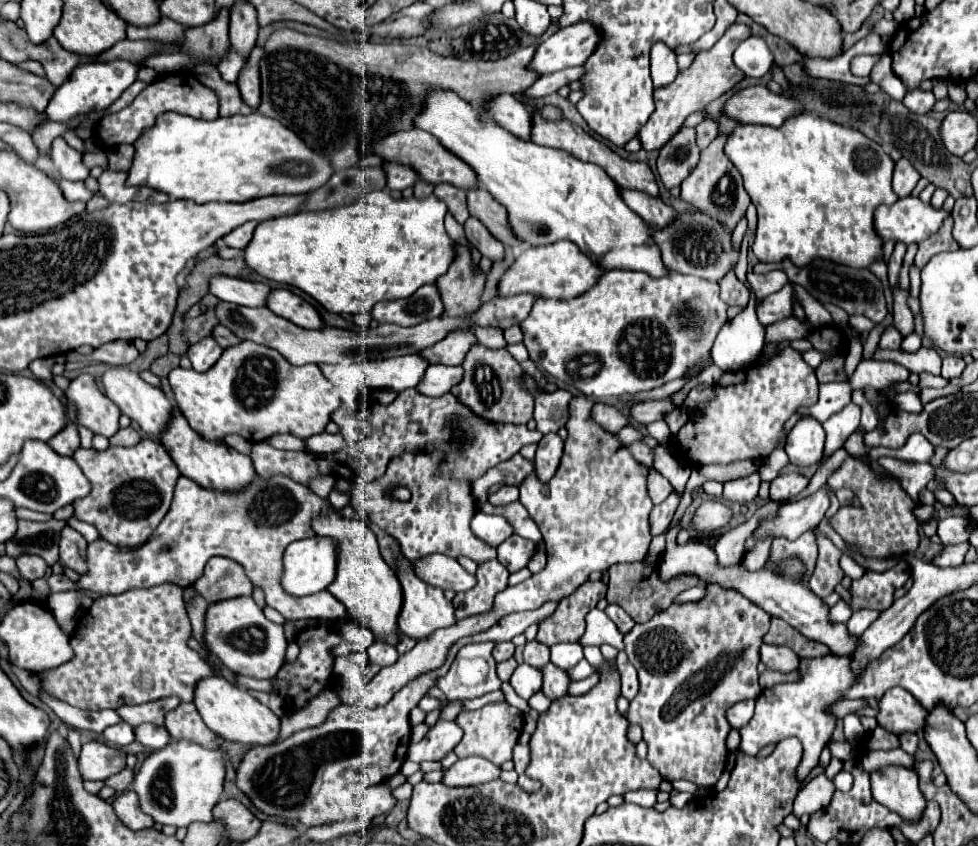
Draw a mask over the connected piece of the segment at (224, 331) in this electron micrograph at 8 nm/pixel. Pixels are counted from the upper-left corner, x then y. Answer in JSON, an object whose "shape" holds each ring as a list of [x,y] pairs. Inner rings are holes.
{"shape":[[[218,325],[216,329],[214,329],[214,335],[212,335],[224,349],[226,347],[232,347],[232,345],[236,345],[240,339],[228,329],[228,327],[224,327],[224,325]]]}

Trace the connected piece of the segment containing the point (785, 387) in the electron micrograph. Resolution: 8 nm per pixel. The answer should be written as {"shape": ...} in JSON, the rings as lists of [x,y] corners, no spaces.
{"shape":[[[784,347],[776,357],[772,357],[762,367],[748,367],[734,373],[724,373],[720,383],[716,385],[716,399],[700,405],[690,421],[680,429],[678,443],[682,447],[682,455],[688,457],[692,453],[692,465],[728,465],[740,459],[764,459],[778,445],[784,443],[784,423],[794,415],[794,411],[802,405],[814,405],[818,401],[818,379],[814,369],[804,363],[802,353],[792,347]]]}

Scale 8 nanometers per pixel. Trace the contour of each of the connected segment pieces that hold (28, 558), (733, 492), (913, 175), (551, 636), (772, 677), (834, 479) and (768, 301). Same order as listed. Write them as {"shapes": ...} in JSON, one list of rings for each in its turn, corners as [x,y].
{"shapes":[[[[20,555],[16,559],[16,567],[18,567],[20,575],[24,575],[24,579],[28,579],[28,581],[36,581],[36,579],[44,577],[46,569],[48,569],[44,559],[40,559],[38,555]]],[[[752,473],[750,477],[724,483],[724,497],[726,497],[728,501],[748,503],[748,501],[756,499],[758,487],[760,487],[760,475],[758,475],[758,473]]],[[[902,157],[894,169],[894,179],[892,179],[894,193],[898,197],[908,197],[912,193],[912,189],[916,187],[918,179],[920,179],[920,173],[912,167],[912,163],[908,163],[908,159]]],[[[586,581],[572,597],[558,603],[556,611],[538,625],[536,641],[544,645],[554,643],[574,643],[584,633],[584,619],[590,609],[596,607],[600,599],[606,597],[606,585],[602,581]]],[[[766,669],[762,675],[760,675],[760,687],[772,687],[776,683],[788,683],[788,681],[796,681],[800,677],[800,673],[780,673],[780,671],[772,671],[772,669]]],[[[844,459],[844,463],[828,477],[832,489],[848,487],[856,493],[858,505],[840,509],[832,517],[834,531],[850,543],[856,543],[864,557],[896,557],[918,547],[918,521],[912,515],[914,503],[900,487],[898,479],[878,479],[868,463],[856,459]]],[[[786,285],[778,293],[772,293],[760,301],[760,307],[756,307],[758,321],[766,327],[776,323],[778,319],[786,319],[792,315],[792,287]]]]}

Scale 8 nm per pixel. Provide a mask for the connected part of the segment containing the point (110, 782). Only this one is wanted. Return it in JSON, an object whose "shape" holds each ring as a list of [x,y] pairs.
{"shape":[[[126,767],[124,771],[120,771],[120,773],[112,775],[112,779],[106,779],[106,781],[104,781],[104,785],[108,785],[108,787],[116,789],[116,793],[124,793],[124,791],[128,791],[128,789],[130,789],[132,779],[134,779],[134,771]]]}

